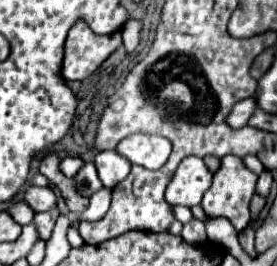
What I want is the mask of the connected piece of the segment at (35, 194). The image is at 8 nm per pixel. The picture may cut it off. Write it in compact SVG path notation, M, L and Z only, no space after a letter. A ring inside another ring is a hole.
M31 185L25 191L25 201L29 203L29 207L33 211L47 211L47 209L55 207L57 197L55 197L53 189L49 189L49 187L35 187L35 185Z

